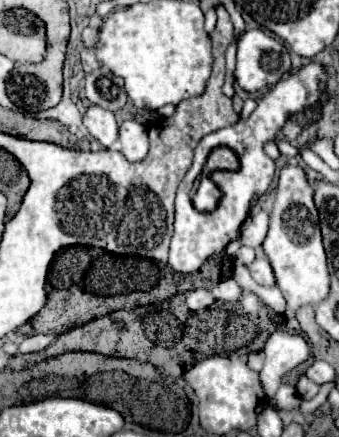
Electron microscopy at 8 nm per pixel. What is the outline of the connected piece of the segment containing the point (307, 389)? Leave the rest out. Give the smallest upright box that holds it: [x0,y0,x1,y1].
[296,374,318,400]

